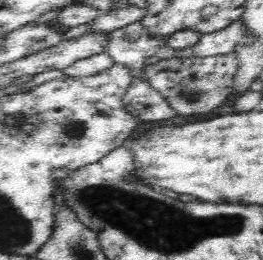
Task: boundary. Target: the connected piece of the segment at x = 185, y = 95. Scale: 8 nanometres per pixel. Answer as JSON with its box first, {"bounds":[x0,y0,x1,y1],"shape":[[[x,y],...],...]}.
{"bounds":[139,52,241,117],"shape":[[[236,52],[204,57],[204,59],[174,57],[173,59],[160,59],[156,63],[146,62],[142,69],[142,77],[139,79],[147,81],[178,116],[194,117],[194,115],[208,115],[228,101],[228,97],[235,91],[234,76],[238,74],[240,65],[241,62]]]}

